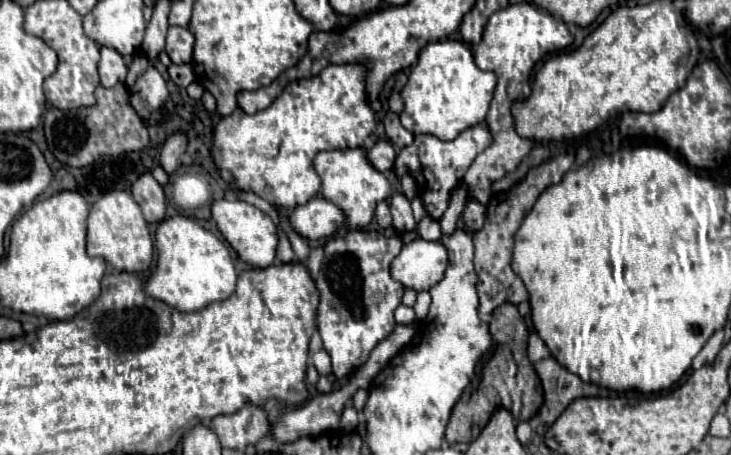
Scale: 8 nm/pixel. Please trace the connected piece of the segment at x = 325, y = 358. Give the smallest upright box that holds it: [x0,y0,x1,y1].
[312,350,332,376]

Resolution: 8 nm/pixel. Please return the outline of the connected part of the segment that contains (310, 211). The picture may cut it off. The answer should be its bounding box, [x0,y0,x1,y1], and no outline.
[290,198,344,240]

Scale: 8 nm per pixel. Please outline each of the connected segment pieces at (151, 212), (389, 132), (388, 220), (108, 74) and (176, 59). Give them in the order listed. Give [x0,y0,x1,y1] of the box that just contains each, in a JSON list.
[[130,172,166,222],[384,112,414,148],[376,200,392,228],[98,48,126,88],[166,26,194,64]]

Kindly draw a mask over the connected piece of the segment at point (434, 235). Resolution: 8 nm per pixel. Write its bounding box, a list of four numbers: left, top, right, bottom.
[414,216,440,240]

